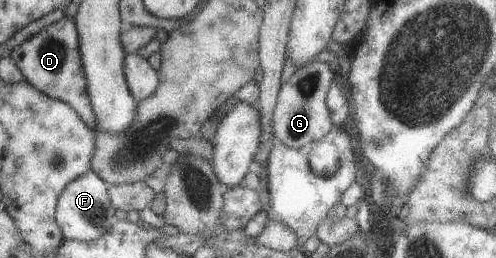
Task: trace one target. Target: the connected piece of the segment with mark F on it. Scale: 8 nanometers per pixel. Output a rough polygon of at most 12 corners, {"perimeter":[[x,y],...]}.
{"perimeter":[[90,168],[58,196],[62,238],[87,242],[118,221]]}

